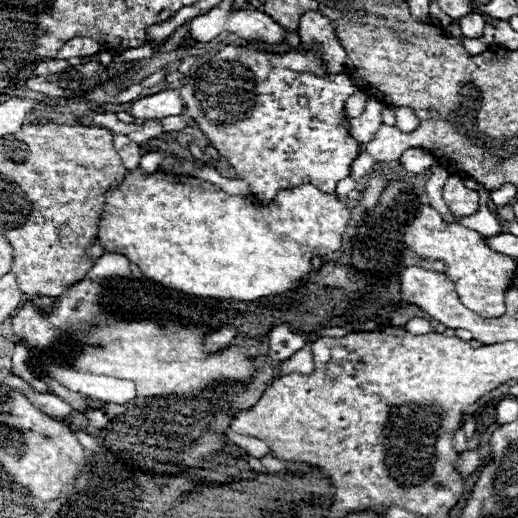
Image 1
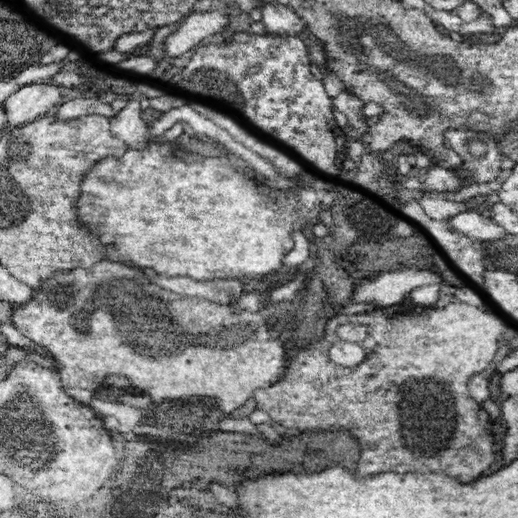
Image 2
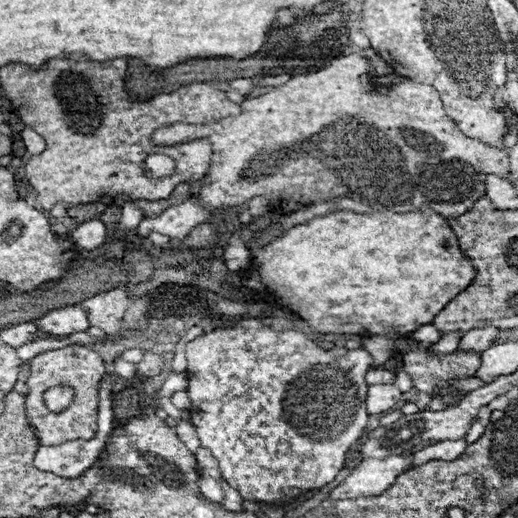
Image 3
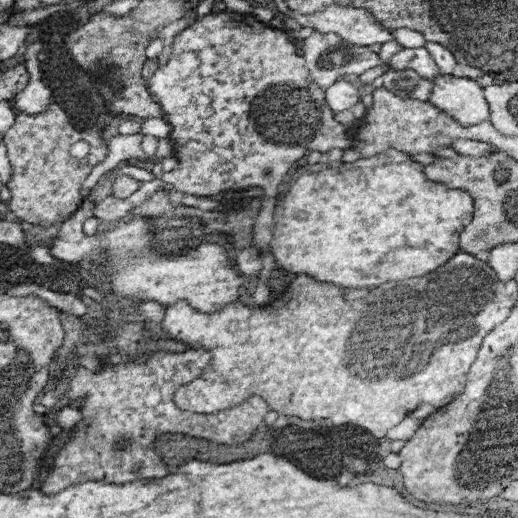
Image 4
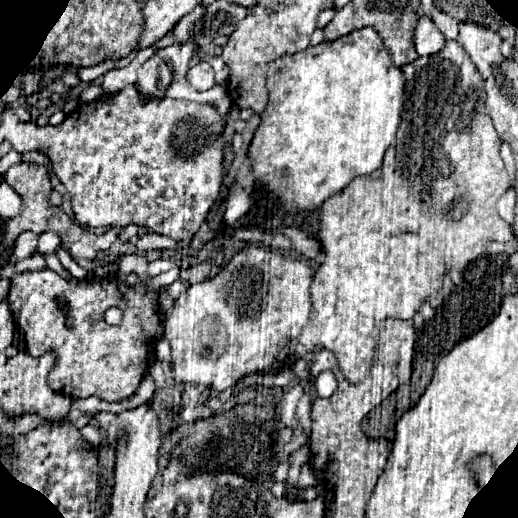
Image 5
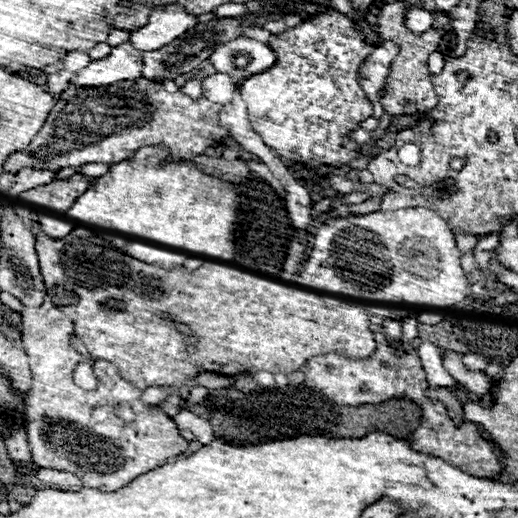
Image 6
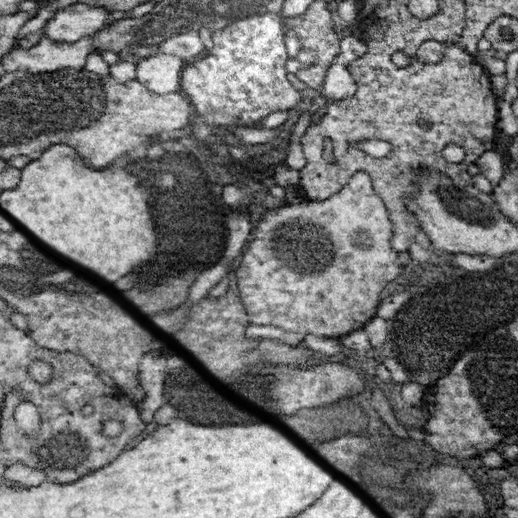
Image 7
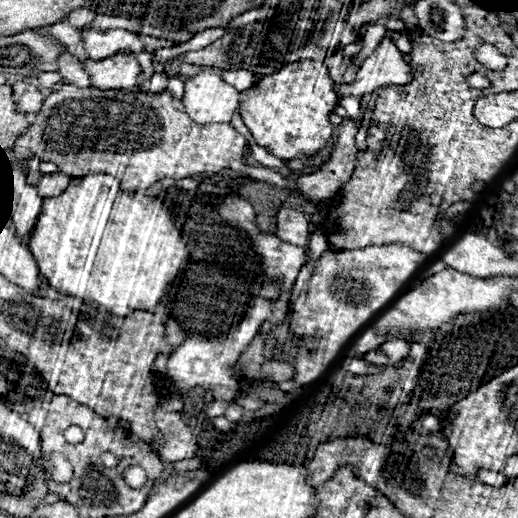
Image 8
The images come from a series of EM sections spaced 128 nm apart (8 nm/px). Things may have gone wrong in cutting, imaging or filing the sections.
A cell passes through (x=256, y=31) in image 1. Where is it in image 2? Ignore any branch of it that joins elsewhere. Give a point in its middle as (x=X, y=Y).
(x=196, y=27)

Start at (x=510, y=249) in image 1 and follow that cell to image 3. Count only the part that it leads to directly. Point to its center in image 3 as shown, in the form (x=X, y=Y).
(x=71, y=319)

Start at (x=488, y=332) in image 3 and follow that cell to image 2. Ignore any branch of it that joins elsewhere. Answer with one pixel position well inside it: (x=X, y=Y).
(x=75, y=109)

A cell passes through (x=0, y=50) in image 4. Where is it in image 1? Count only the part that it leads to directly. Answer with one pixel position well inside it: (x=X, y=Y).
(x=473, y=27)

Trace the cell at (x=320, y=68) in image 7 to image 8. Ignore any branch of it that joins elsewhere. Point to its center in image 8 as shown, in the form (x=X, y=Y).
(x=343, y=70)

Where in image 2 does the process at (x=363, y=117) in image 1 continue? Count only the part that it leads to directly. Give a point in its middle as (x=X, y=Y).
(x=344, y=103)

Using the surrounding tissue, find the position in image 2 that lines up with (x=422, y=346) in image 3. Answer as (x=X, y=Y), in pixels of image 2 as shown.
(x=121, y=125)

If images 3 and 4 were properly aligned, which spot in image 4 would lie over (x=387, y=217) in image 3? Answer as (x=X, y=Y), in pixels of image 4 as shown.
(x=392, y=273)

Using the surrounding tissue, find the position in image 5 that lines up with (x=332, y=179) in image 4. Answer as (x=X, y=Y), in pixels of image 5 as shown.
(x=266, y=133)

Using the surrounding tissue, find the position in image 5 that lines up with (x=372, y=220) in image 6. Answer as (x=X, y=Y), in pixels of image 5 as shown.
(x=213, y=281)

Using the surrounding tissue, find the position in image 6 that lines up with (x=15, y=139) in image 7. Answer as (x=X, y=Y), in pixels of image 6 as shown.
(x=78, y=148)

